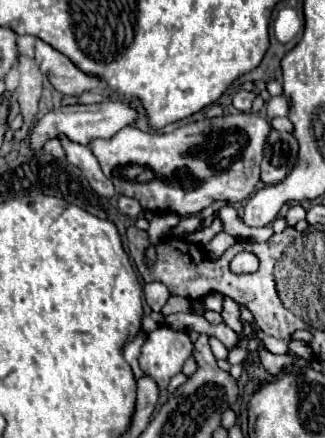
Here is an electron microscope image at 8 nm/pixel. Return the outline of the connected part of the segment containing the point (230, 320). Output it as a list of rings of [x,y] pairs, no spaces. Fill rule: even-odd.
[[[224,297],[224,311],[222,311],[222,317],[224,317],[224,323],[228,327],[232,327],[236,333],[242,331],[242,321],[240,321],[240,309],[238,309],[238,303],[234,299],[228,299]]]

